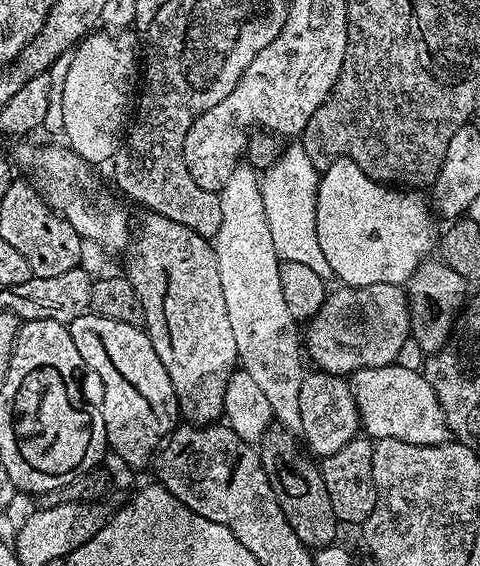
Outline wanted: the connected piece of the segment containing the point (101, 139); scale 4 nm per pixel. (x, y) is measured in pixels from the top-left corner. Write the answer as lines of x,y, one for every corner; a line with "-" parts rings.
88,33
70,54
71,66
63,77
61,96
63,129
67,132
66,144
80,159
92,166
109,160
118,149
119,152
121,149
121,138
124,136
125,122
128,120
127,104
130,101
132,104
137,93
135,37
132,33

